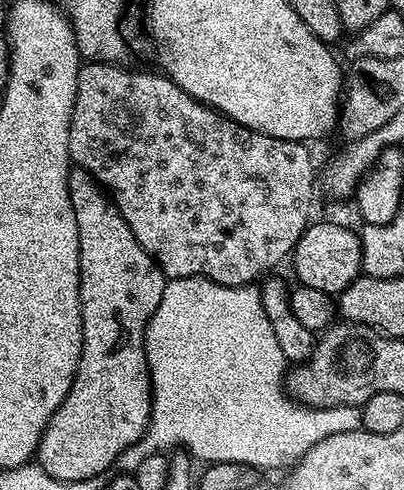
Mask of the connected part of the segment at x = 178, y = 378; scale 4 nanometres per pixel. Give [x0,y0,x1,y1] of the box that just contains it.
[120,276,361,474]

